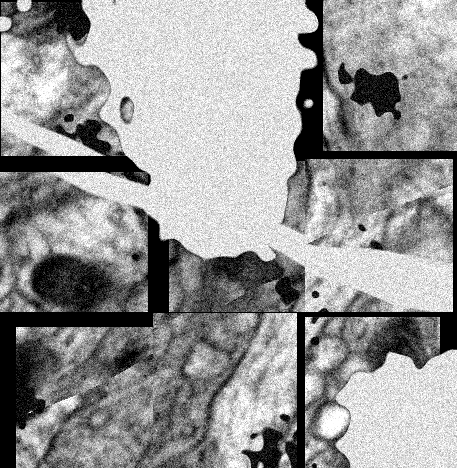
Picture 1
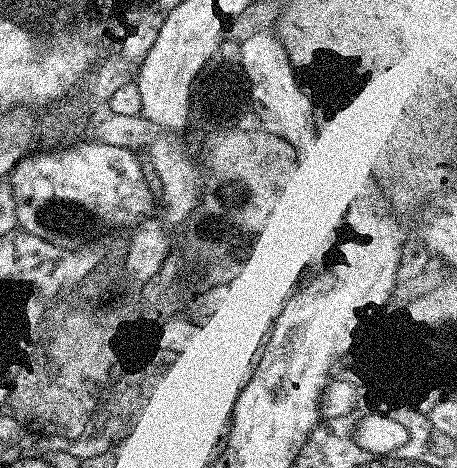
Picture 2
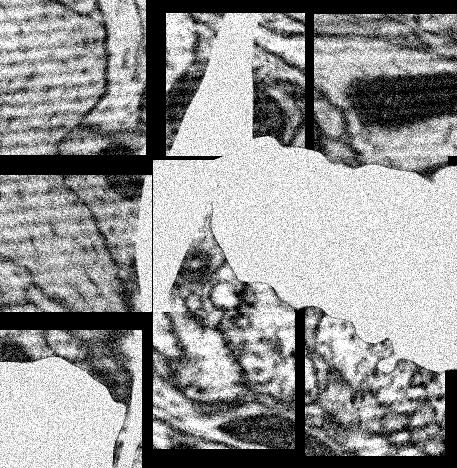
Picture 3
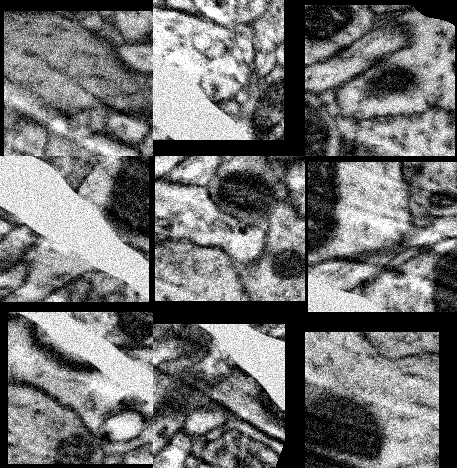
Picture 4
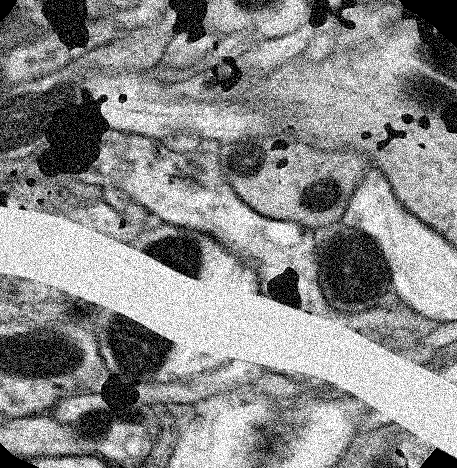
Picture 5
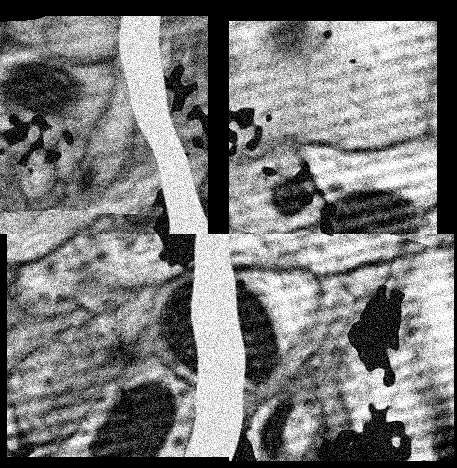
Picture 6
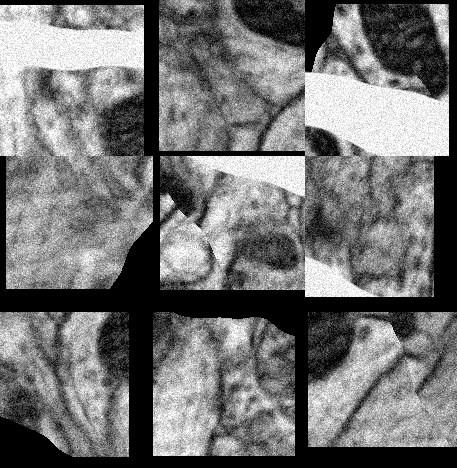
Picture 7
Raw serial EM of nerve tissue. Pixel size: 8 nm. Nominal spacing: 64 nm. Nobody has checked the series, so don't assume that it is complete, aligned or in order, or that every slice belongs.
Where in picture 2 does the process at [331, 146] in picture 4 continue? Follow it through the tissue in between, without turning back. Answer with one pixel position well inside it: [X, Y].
[87, 191]

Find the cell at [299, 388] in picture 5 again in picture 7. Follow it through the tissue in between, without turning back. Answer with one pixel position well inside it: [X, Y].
[244, 142]

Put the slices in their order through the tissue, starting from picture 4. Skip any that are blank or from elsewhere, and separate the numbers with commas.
4, 3, 5, 6, 7, 1, 2

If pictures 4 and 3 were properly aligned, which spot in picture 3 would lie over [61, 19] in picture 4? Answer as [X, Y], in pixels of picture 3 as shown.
[117, 266]

